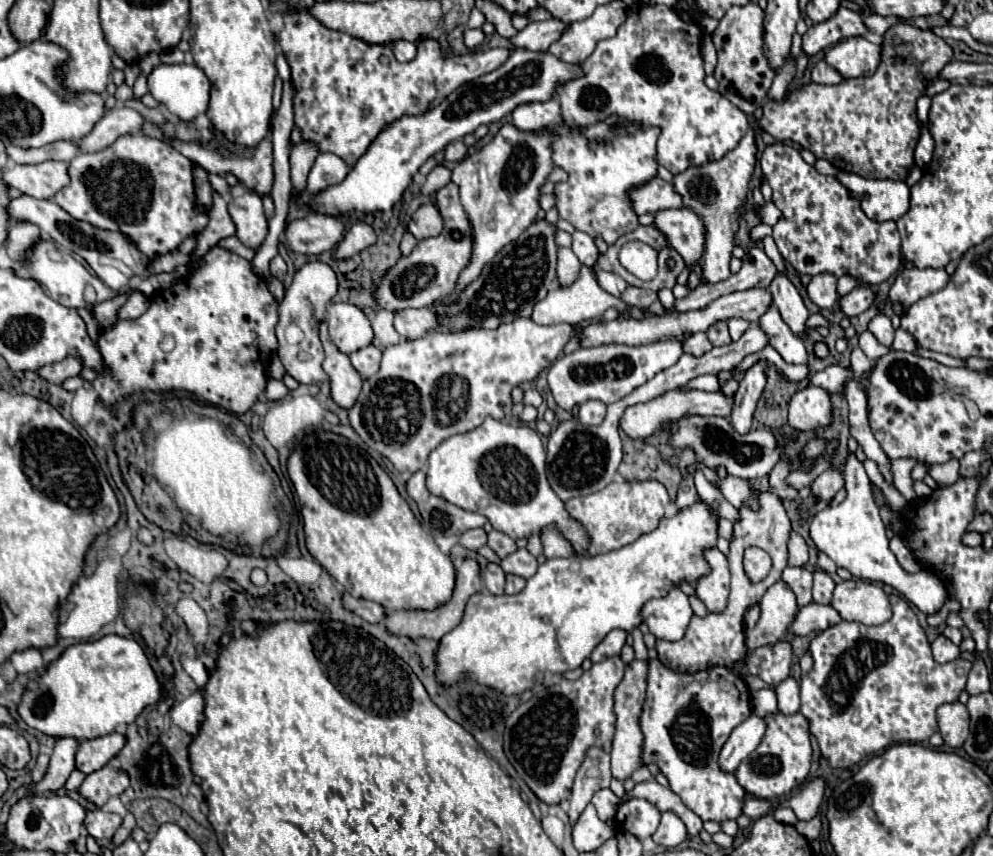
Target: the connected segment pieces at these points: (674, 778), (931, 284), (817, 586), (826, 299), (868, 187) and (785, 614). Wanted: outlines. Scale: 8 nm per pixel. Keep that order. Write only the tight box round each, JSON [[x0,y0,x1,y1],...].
[[641,659,751,823],[883,269,951,328],[813,571,835,605],[807,273,837,309],[837,173,909,221],[747,581,797,653]]

